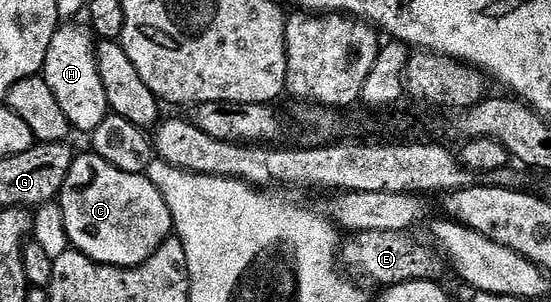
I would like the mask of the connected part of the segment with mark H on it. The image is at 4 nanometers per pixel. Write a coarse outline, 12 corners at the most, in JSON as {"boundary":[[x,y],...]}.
{"boundary":[[58,28],[41,73],[72,129],[109,115],[92,33]]}

